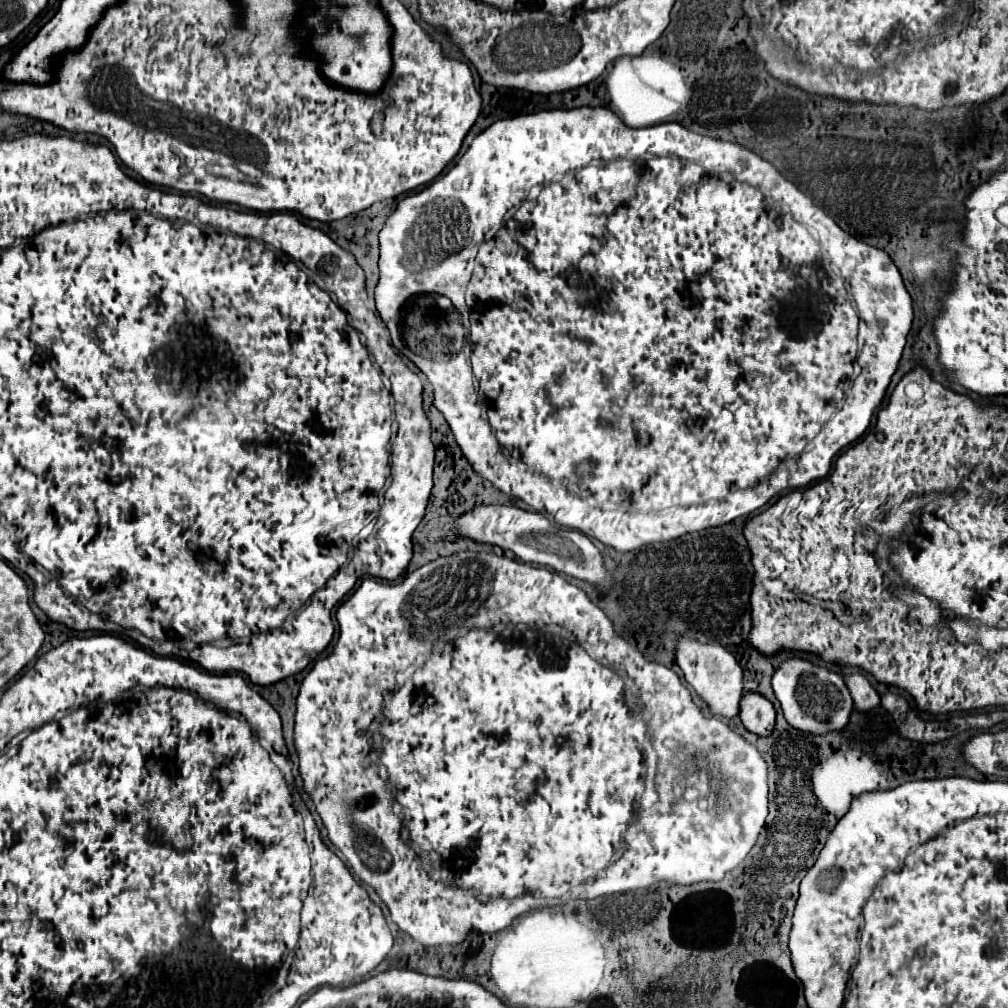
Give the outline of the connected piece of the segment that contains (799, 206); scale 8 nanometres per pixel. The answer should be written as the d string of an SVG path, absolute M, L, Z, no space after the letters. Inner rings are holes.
M606 107L550 109L532 115L498 119L472 141L470 149L460 157L460 163L454 163L446 175L436 177L434 183L422 191L404 197L380 231L380 285L376 285L376 309L390 329L394 347L406 355L434 385L434 405L446 417L472 469L502 493L522 499L526 505L534 507L534 511L544 511L558 525L582 531L584 535L594 537L620 553L730 523L736 517L758 511L774 495L802 489L812 481L824 479L830 473L832 459L844 447L862 437L874 411L882 405L912 325L912 299L904 289L902 275L894 261L882 249L866 245L842 231L824 209L816 207L794 183L776 171L774 165L758 159L758 155L746 151L746 147L738 147L738 143L714 141L712 137L692 133L678 123L658 123L632 129ZM538 187L540 193L530 197L530 191ZM486 227L496 229L490 229L482 243L482 235L478 235L478 231L486 231ZM470 273L472 283L468 283L466 288L464 277L470 281ZM458 291L466 291L470 320L466 333L470 351L462 347L458 353L452 353L450 359L436 359L436 341L432 345L418 345L418 336L408 336L410 331L404 323L404 311L416 297L442 293L450 295L452 299L458 295ZM860 320L870 334L858 334ZM792 337L798 339L798 343L794 343L794 351L788 351L786 347ZM420 355L426 355L426 359L436 359L436 363L424 363L420 361ZM528 467L542 475L530 471Z

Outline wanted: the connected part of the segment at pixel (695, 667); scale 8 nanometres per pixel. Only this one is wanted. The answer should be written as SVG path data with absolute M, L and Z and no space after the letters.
M680 639L676 649L676 661L684 673L684 679L690 687L700 695L700 699L708 705L712 715L720 717L738 717L738 703L742 701L744 687L742 687L742 669L736 663L734 655L726 651L718 643L698 643L694 639Z

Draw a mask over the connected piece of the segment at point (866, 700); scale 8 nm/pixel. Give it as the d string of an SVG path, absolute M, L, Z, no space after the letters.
M852 675L852 677L846 677L844 679L848 689L850 689L850 695L854 699L854 707L862 713L874 709L880 705L880 695L874 691L874 687L868 683L866 677L862 675Z

